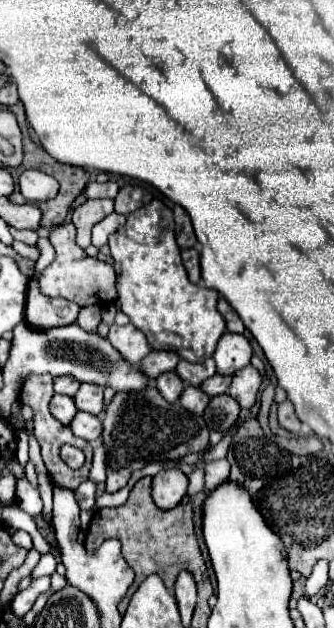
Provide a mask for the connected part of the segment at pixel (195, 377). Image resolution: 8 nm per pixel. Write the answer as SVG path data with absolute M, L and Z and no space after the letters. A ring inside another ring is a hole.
M206 359L204 363L184 363L180 361L178 367L176 367L176 373L178 377L186 383L186 385L192 385L192 387L198 387L204 379L212 377L216 373L216 367L214 367L214 359Z

